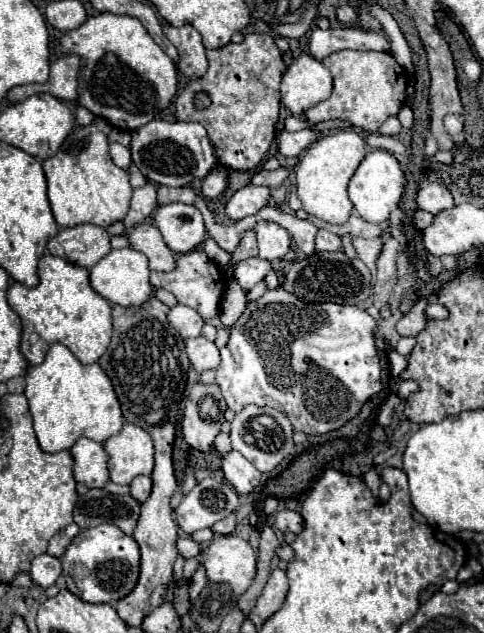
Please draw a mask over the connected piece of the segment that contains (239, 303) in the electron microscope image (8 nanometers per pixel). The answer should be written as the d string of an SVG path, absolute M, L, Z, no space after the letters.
M231 279L227 283L227 291L225 291L225 297L221 301L221 313L219 313L219 319L225 327L231 327L239 317L241 313L245 311L247 303L245 303L245 291L235 283L235 279Z

